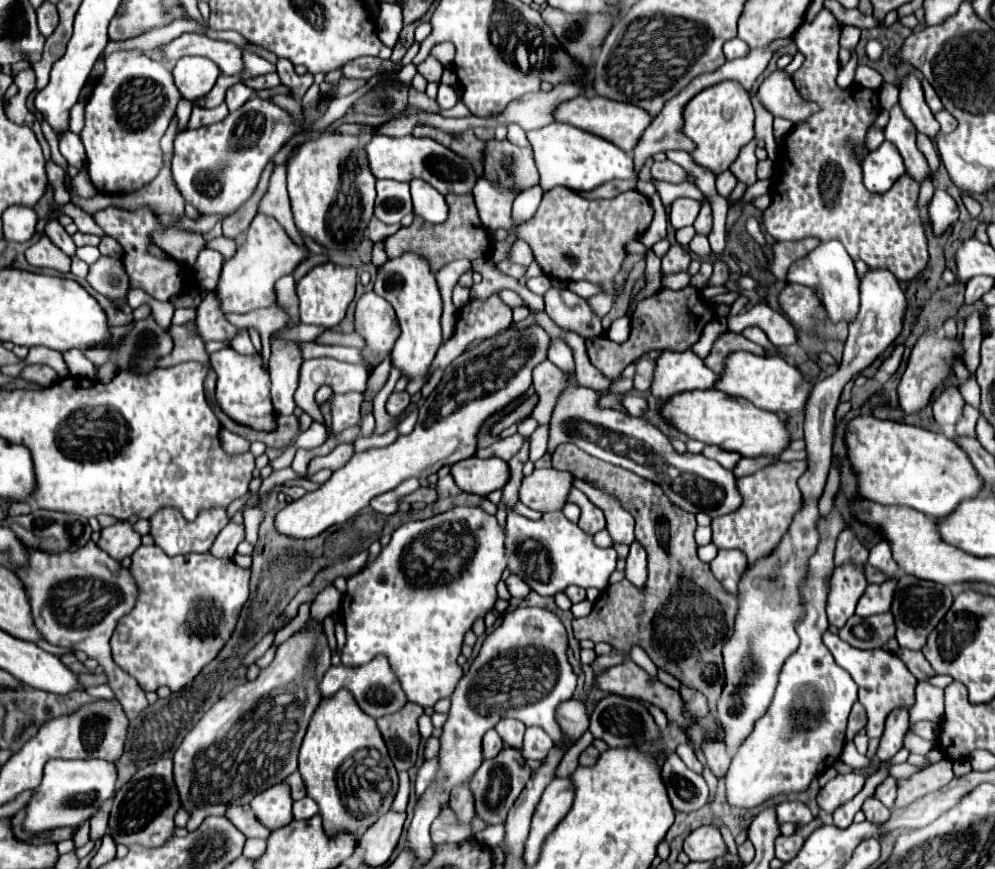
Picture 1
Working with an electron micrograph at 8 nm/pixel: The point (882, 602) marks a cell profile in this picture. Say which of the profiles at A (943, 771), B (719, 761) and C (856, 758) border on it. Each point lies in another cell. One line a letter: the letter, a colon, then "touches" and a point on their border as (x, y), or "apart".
A: apart
B: apart
C: apart

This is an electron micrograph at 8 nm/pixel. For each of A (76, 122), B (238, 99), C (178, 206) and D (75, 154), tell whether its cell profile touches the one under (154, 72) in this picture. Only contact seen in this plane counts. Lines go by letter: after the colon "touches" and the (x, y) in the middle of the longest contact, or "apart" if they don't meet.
A: touches (84, 118)
B: apart
C: touches (154, 177)
D: touches (84, 149)

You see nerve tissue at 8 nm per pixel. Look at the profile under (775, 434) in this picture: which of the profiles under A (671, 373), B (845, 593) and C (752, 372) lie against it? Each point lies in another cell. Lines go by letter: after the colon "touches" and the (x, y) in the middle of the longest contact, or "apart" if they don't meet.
A: touches (692, 390)
B: apart
C: touches (748, 400)

